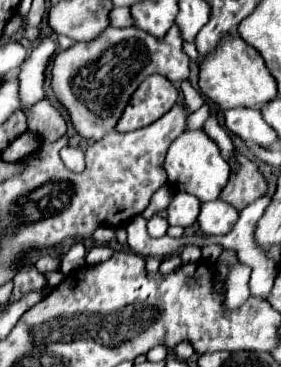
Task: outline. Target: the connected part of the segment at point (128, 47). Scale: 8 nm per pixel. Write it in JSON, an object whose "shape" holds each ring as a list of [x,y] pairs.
{"shape":[[[175,25],[159,39],[135,27],[105,29],[101,37],[89,43],[75,43],[55,55],[51,67],[51,89],[57,103],[67,109],[77,133],[97,141],[115,127],[129,97],[145,77],[159,73],[173,83],[187,81],[189,59],[181,51],[181,45],[183,41]]]}

